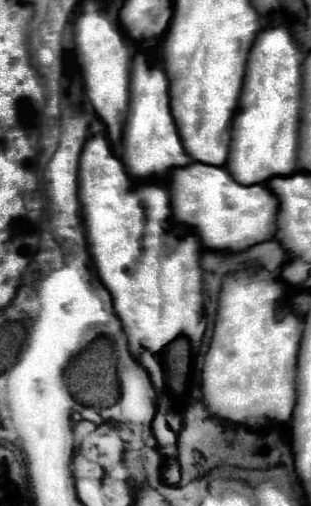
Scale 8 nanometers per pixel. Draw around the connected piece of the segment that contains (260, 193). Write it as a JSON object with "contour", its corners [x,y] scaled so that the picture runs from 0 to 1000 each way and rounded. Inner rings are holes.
{"contour":[[[614,322],[550,338],[543,366],[556,425],[582,445],[608,445],[666,492],[794,492],[878,468],[891,437],[891,389],[846,366],[775,366],[723,330]]]}

